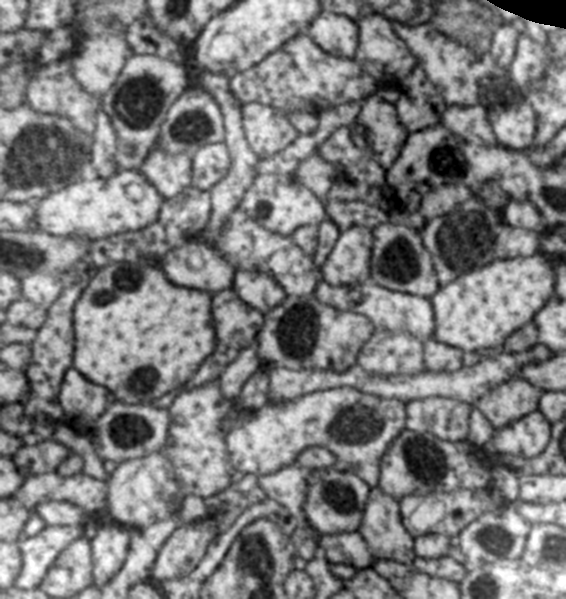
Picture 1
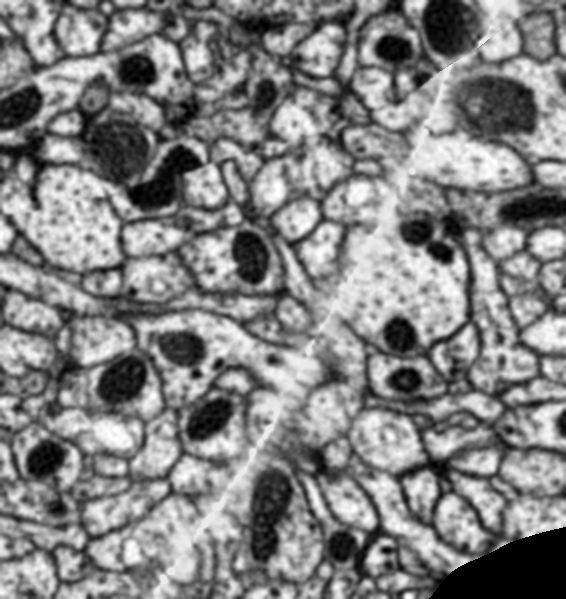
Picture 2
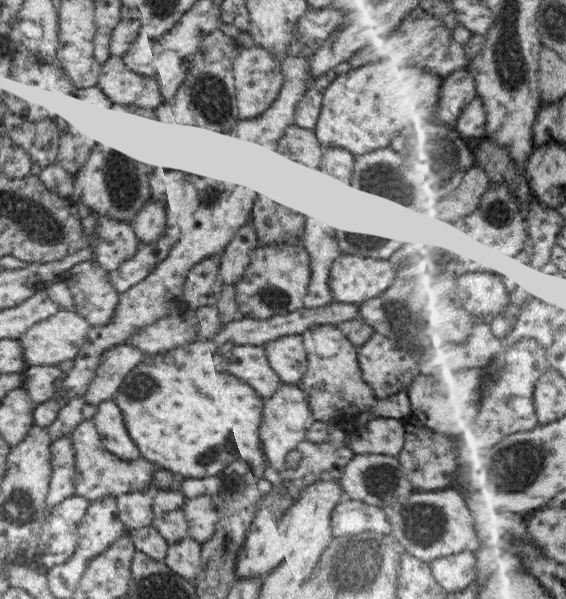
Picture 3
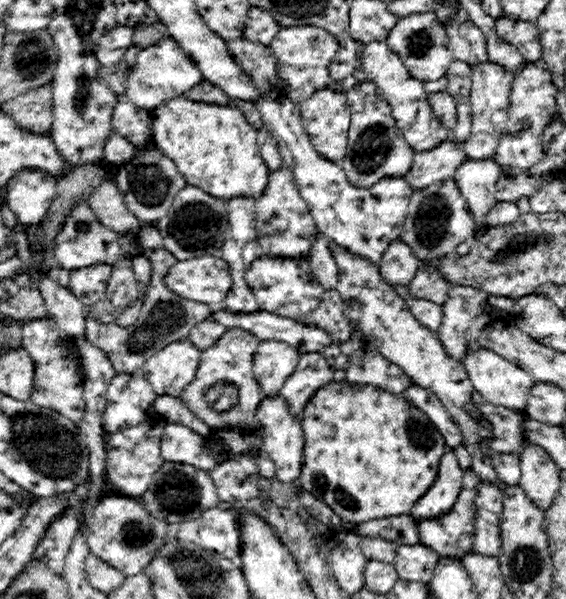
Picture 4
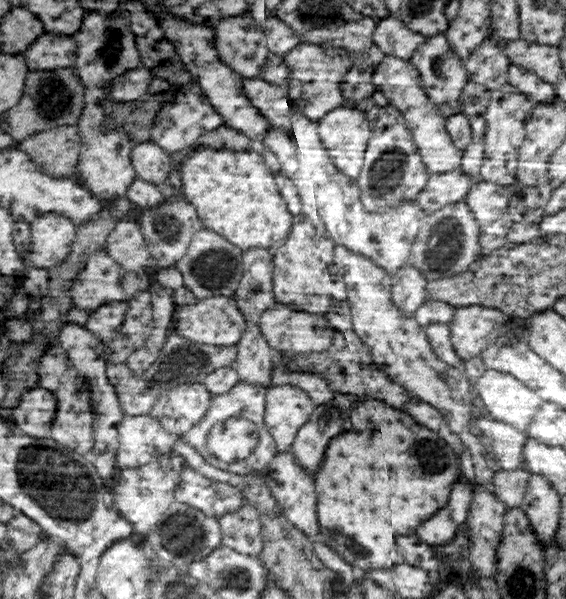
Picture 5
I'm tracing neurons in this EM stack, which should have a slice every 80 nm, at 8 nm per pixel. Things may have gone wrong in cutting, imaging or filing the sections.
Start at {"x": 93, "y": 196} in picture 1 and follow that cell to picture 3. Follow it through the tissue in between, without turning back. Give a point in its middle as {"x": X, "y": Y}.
{"x": 293, "y": 547}

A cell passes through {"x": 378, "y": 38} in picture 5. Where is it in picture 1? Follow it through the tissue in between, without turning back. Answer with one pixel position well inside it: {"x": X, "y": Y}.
{"x": 534, "y": 488}

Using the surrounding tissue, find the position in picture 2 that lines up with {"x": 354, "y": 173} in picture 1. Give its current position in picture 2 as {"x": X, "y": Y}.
{"x": 229, "y": 84}

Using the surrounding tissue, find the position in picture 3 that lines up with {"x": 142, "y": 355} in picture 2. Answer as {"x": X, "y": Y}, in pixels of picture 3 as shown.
{"x": 232, "y": 120}

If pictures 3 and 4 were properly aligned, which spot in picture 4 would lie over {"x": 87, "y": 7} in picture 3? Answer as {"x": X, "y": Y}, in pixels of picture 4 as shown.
{"x": 477, "y": 71}

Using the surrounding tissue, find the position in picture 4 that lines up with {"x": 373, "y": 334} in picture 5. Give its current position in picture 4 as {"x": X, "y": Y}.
{"x": 366, "y": 317}

